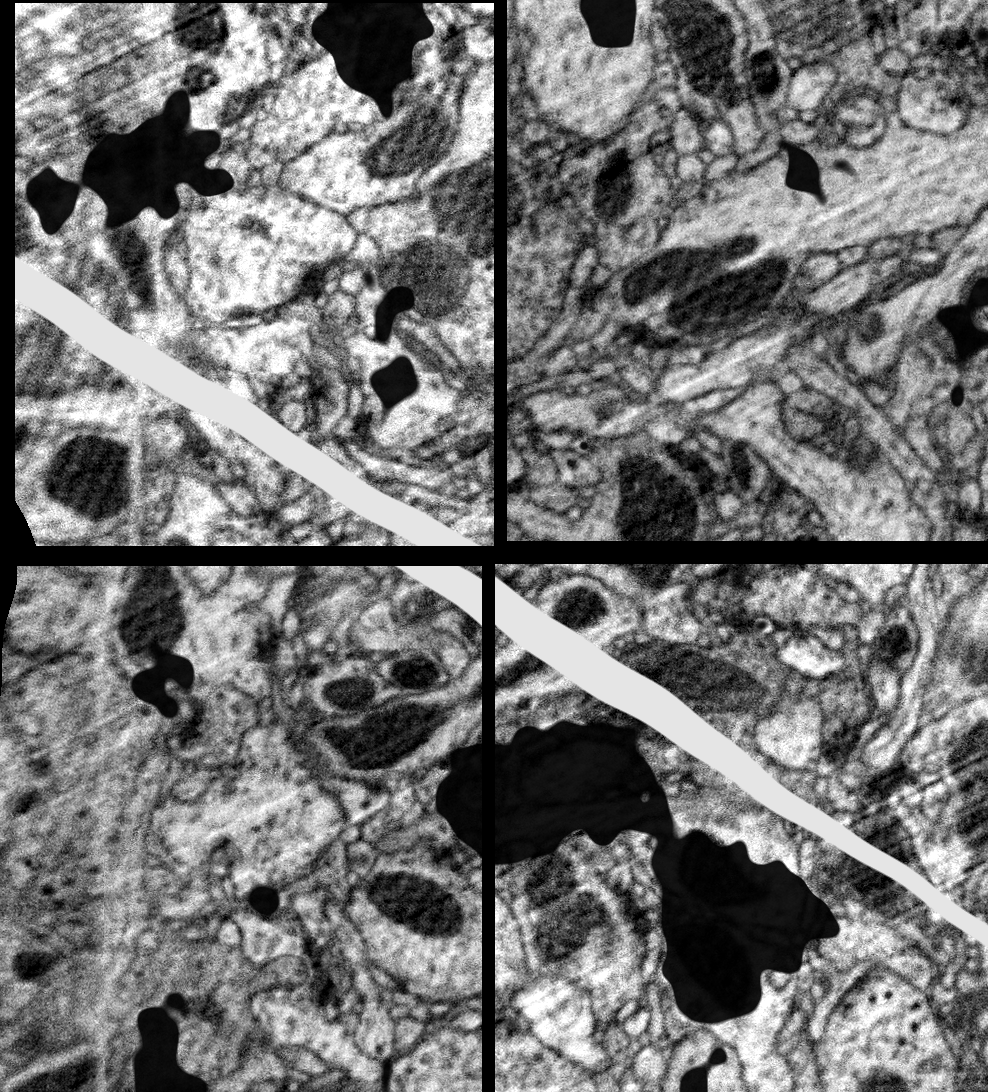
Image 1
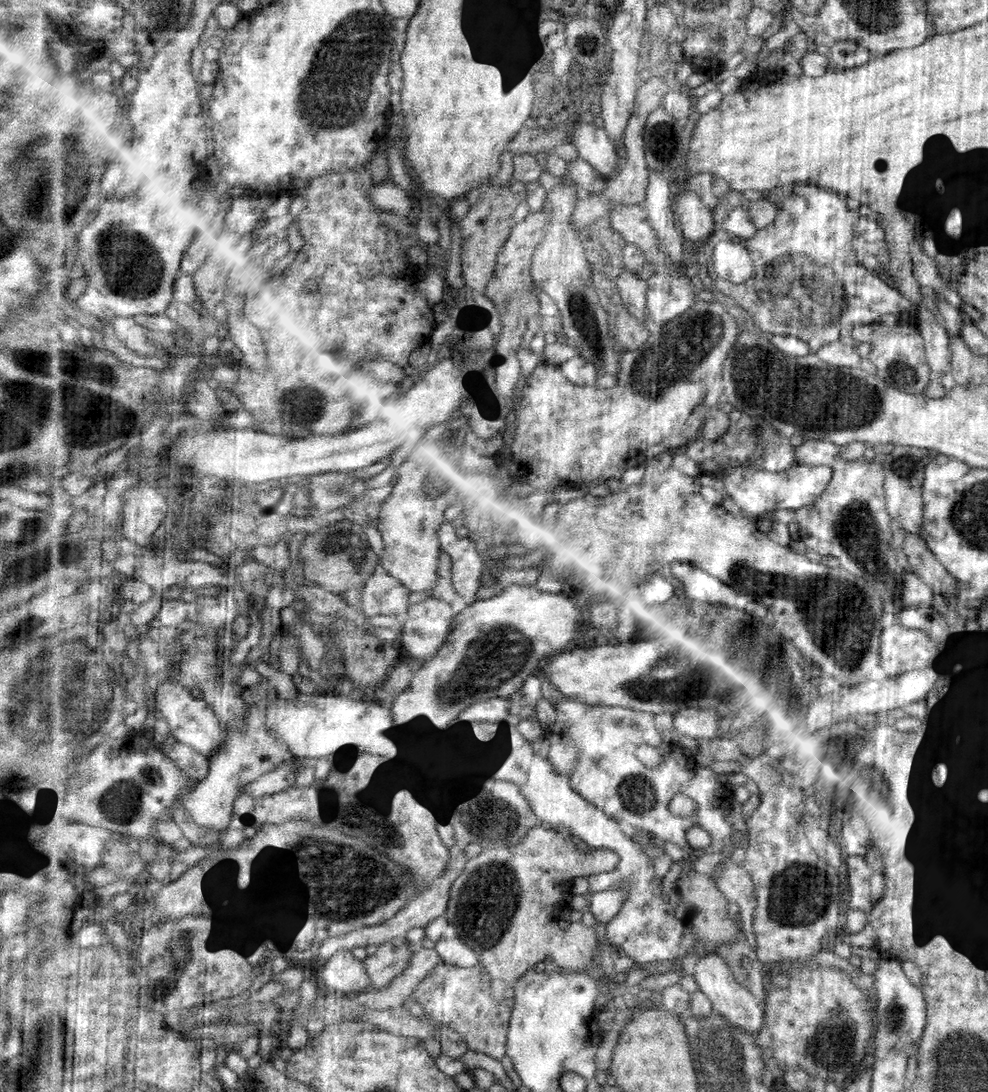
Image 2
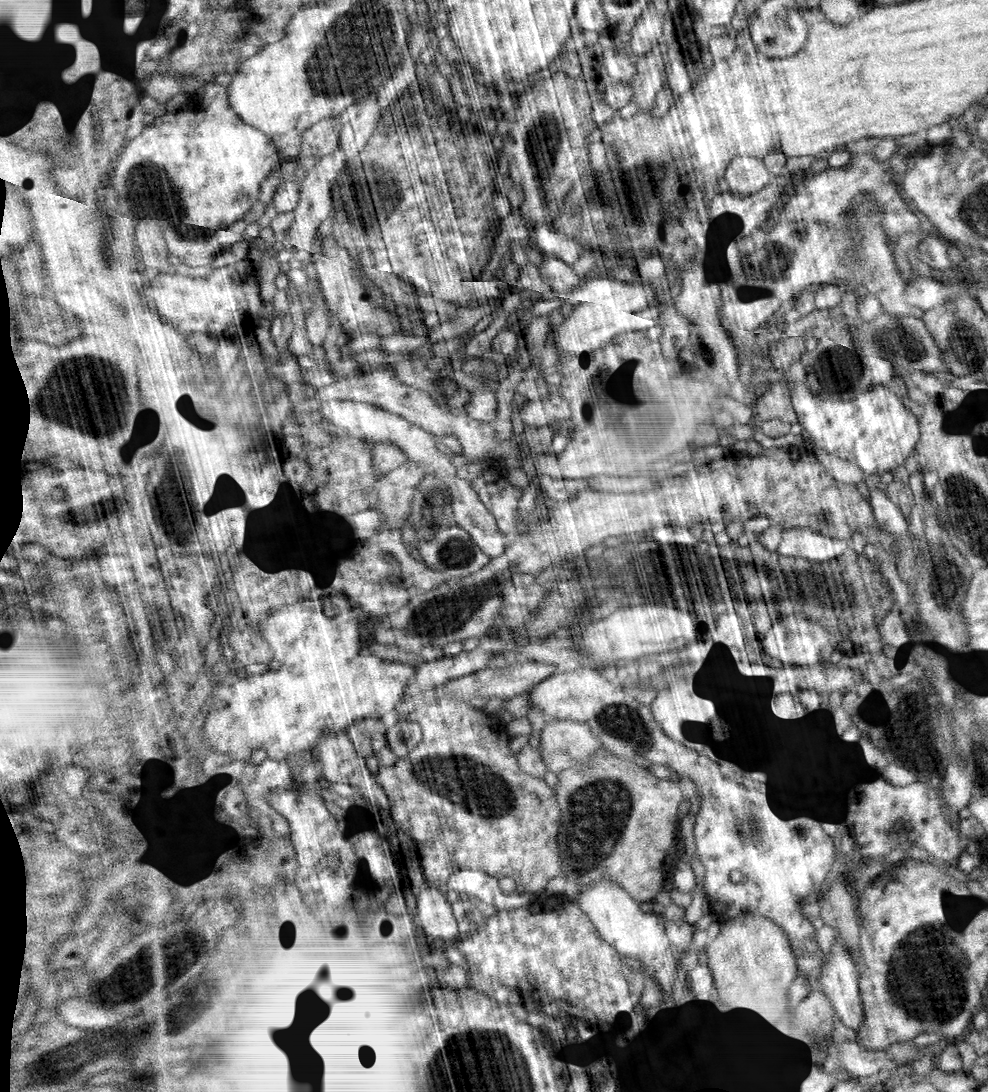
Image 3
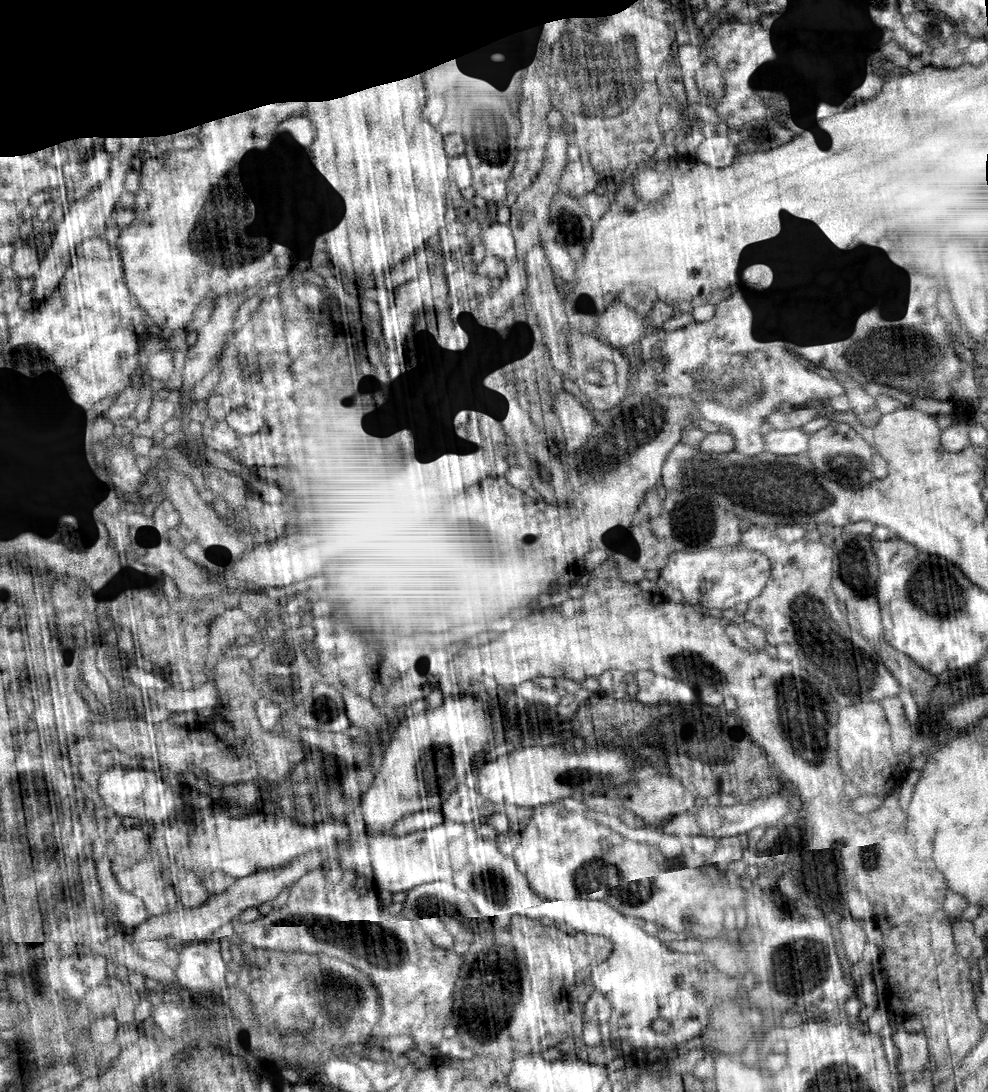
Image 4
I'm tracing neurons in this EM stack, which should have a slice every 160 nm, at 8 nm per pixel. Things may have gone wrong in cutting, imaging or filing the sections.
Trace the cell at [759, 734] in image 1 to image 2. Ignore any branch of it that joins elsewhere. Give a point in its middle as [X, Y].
[701, 725]

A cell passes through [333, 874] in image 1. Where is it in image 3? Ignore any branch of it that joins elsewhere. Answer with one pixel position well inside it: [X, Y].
[370, 736]

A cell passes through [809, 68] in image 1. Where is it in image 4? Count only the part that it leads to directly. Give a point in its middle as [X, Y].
[580, 178]

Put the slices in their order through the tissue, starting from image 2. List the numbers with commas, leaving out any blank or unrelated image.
2, 4, 3, 1

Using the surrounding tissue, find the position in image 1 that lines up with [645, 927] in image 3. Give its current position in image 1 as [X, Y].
[602, 1053]

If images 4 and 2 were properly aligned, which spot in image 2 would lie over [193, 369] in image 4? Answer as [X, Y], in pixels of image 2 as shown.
[266, 233]

